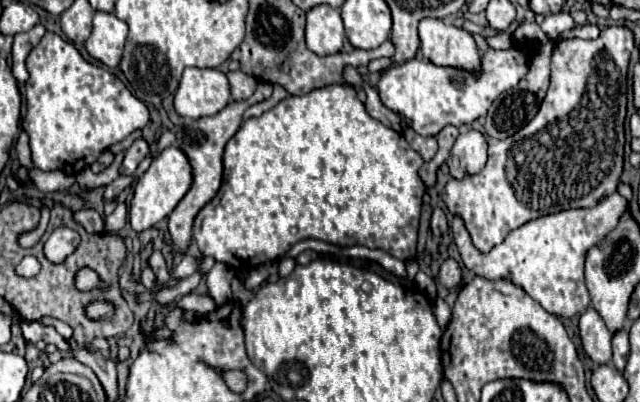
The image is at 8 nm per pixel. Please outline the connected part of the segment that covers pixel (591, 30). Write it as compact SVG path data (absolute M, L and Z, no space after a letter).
M587 24L585 26L576 26L571 30L561 33L558 40L569 38L581 38L586 40L595 39L599 36L601 30L597 25Z

